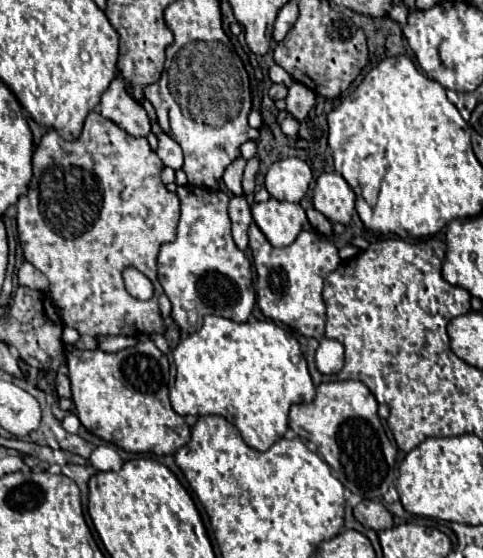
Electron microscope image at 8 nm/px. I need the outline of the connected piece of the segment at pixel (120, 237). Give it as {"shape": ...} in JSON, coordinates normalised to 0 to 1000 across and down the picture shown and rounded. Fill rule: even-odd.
{"shape":[[[188,199],[180,206],[180,217],[176,217],[176,228],[172,228],[172,238],[164,249],[155,253],[135,253],[130,246],[122,246],[110,231],[97,235],[97,242],[89,242],[85,256],[77,260],[72,274],[68,274],[68,321],[60,328],[60,346],[52,353],[39,357],[35,364],[35,421],[39,421],[39,435],[48,443],[48,457],[52,457],[52,468],[60,468],[64,475],[72,475],[85,489],[97,493],[101,500],[101,525],[106,525],[106,539],[114,543],[114,550],[122,550],[122,565],[130,565],[130,582],[139,586],[151,586],[164,593],[164,611],[155,615],[159,625],[176,629],[176,625],[201,625],[201,600],[271,600],[271,604],[296,604],[296,600],[308,600],[308,597],[337,597],[342,586],[337,586],[337,572],[329,565],[329,529],[337,525],[337,514],[329,511],[325,504],[325,453],[329,453],[329,443],[342,435],[342,432],[358,432],[362,428],[362,418],[366,418],[366,396],[371,396],[371,353],[354,342],[346,342],[346,335],[337,332],[333,324],[333,306],[337,306],[337,292],[333,285],[325,281],[325,274],[317,274],[308,267],[308,256],[300,246],[271,246],[263,242],[255,231],[246,231],[234,217],[217,213],[209,203],[201,199]],[[259,478],[280,478],[288,482],[300,496],[308,496],[308,504],[317,507],[321,514],[321,529],[308,536],[308,539],[288,539],[280,532],[271,532],[263,522],[259,522],[259,511],[255,511],[255,482]]]}

